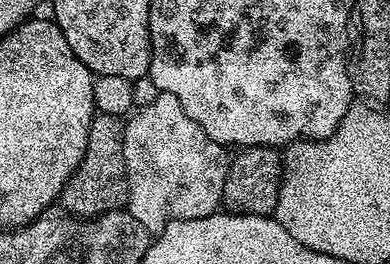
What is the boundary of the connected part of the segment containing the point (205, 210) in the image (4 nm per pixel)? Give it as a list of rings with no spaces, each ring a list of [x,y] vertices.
[[[160,92],[148,108],[137,108],[129,115],[124,132],[124,164],[130,185],[128,212],[144,224],[151,236],[161,234],[169,222],[203,218],[222,206],[227,147],[212,140],[180,108],[176,96]]]

